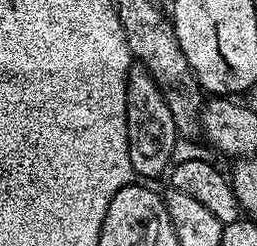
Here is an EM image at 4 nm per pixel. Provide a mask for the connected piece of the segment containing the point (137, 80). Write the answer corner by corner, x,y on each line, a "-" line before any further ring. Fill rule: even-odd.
131,62
126,86
126,124
128,125
128,153
132,157
135,176
146,181
154,181
158,174
165,172
175,158
174,146
180,141
180,134
173,123
168,102
156,81
150,76
149,69
140,62

